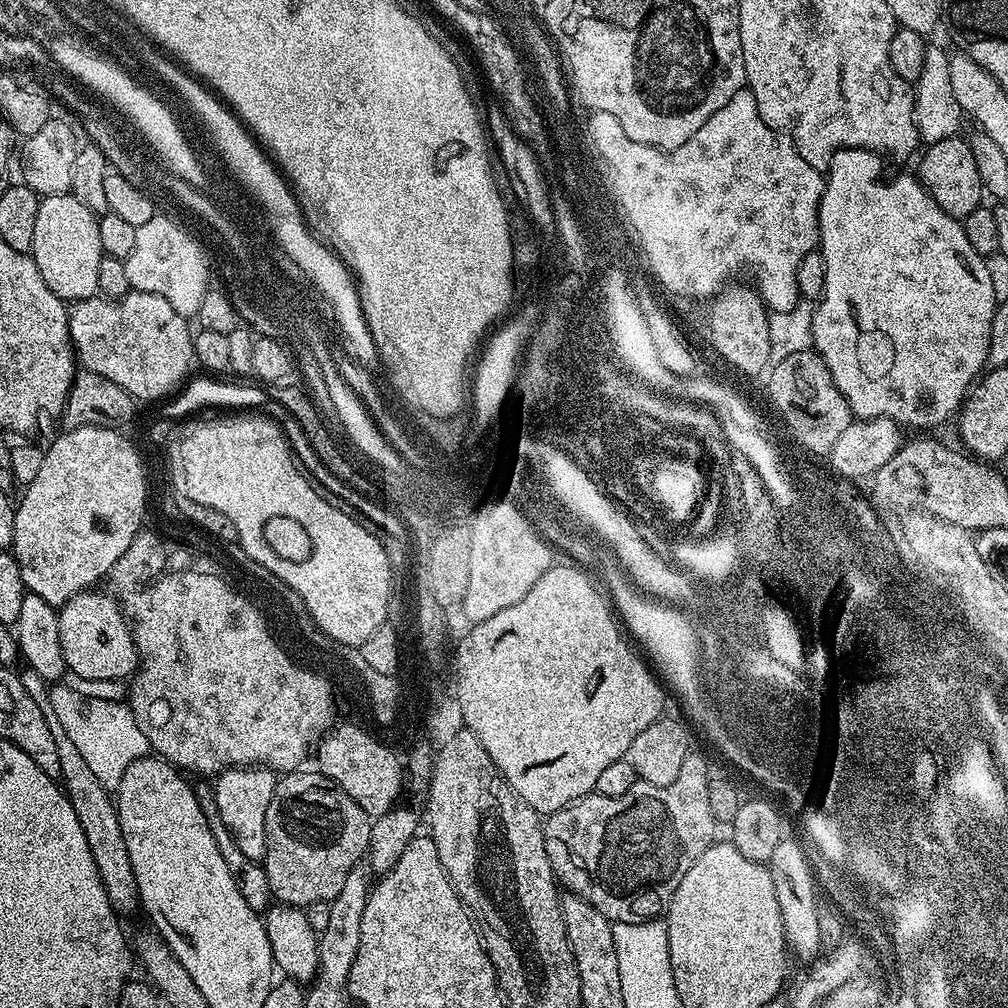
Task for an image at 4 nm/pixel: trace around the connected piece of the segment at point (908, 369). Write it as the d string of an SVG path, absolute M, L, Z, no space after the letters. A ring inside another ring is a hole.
M844 148L841 152L836 152L832 156L832 162L826 169L826 183L824 185L824 193L820 199L820 242L819 251L824 254L826 262L826 282L824 283L824 295L819 297L818 303L815 305L812 313L812 342L811 347L817 356L824 361L824 367L828 370L828 375L832 378L837 392L840 393L845 404L848 405L849 413L853 417L863 418L865 420L873 420L876 417L884 417L895 422L899 426L905 428L936 428L939 424L944 424L948 419L955 417L959 413L970 389L977 383L978 377L985 371L985 363L987 360L988 347L990 346L991 324L995 317L998 301L994 294L994 286L990 282L990 270L985 257L979 256L974 250L974 246L970 242L970 238L966 238L964 233L964 225L961 221L956 220L950 214L938 210L937 203L934 198L924 189L923 184L915 175L912 176L896 176L893 180L883 180L880 175L883 174L884 168L880 165L881 157L877 153L869 152L866 148Z

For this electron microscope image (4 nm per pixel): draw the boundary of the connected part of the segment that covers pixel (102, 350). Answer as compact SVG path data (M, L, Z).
M133 290L119 298L97 294L75 301L68 313L68 329L77 361L87 371L110 378L110 382L122 386L122 390L140 402L163 401L189 379L188 371L194 368L194 332L188 329L188 324L166 298Z

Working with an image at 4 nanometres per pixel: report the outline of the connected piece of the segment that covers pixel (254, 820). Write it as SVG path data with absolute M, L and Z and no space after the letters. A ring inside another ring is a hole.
M233 766L215 777L215 815L230 830L234 842L246 858L263 861L266 854L266 810L274 794L278 776L271 768L263 766Z

